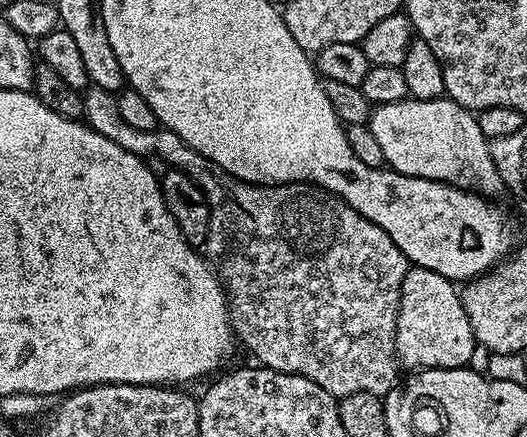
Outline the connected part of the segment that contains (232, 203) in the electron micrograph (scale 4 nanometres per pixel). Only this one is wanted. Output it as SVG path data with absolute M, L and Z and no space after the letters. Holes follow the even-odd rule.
M92 86L83 91L82 97L84 100L82 118L90 129L106 136L106 140L114 140L114 144L126 148L126 152L134 152L139 158L152 160L152 157L157 154L165 162L163 164L165 167L180 170L186 176L190 176L190 180L194 180L194 184L198 184L198 188L206 196L210 208L206 257L212 269L216 271L220 281L224 284L224 292L228 296L228 317L232 324L232 333L239 341L240 338L244 341L245 348L256 357L253 359L259 365L266 366L269 370L306 376L306 380L314 380L314 384L326 388L326 392L330 392L338 400L350 396L354 392L383 396L397 389L396 317L398 316L400 301L396 299L396 278L404 278L405 272L410 269L410 263L406 255L396 254L398 246L390 238L384 238L384 232L380 234L382 228L375 230L375 226L368 226L370 220L366 220L366 216L354 212L354 208L350 208L350 204L346 204L338 196L334 196L328 190L323 190L320 186L312 186L309 182L291 182L281 186L259 186L258 184L243 182L234 176L230 176L230 172L218 168L218 164L206 160L206 156L194 152L194 148L187 146L174 132L163 128L157 128L155 131L138 131L136 128L130 127L119 115L119 108L116 106L117 99L114 97L113 91ZM357 241L358 248L352 246L346 251L342 246L346 242L354 244ZM328 282L332 282L332 298L328 298Z

